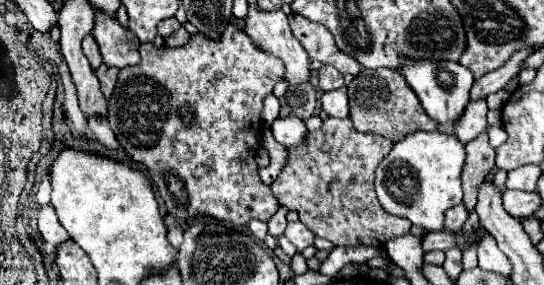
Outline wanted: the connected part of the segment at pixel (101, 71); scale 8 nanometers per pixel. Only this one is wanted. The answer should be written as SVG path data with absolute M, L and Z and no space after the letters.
M100 65L96 69L96 75L100 79L100 87L102 87L102 93L106 99L110 99L114 87L116 87L116 79L118 79L118 69L116 67L106 67L106 65Z

